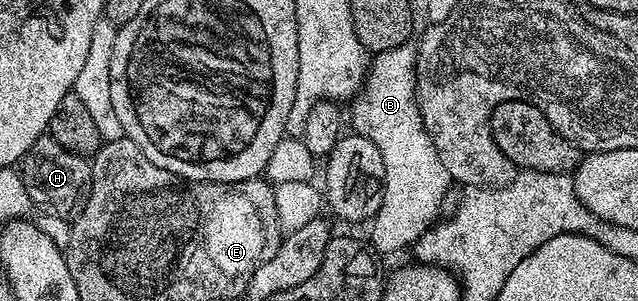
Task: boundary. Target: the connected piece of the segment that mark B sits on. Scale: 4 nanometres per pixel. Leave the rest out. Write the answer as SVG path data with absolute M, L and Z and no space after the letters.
M408 43L401 47L393 47L384 53L374 54L371 70L366 70L365 80L349 109L349 125L356 134L372 140L381 151L385 167L383 198L380 209L369 221L371 238L369 244L376 254L399 253L402 249L410 250L417 239L425 235L425 231L440 220L439 212L443 209L443 200L447 197L447 188L453 185L449 171L441 163L437 149L433 147L433 139L423 126L419 114L419 104L415 102L415 51L416 46Z

